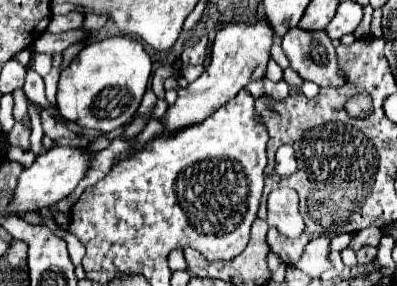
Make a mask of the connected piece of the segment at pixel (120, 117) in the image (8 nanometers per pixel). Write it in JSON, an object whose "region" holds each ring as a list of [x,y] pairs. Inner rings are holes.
{"region":[[[128,35],[92,41],[76,55],[68,69],[60,73],[56,97],[58,111],[62,117],[76,121],[82,127],[110,133],[132,121],[148,87],[150,71],[150,55],[144,51],[140,41]]]}

